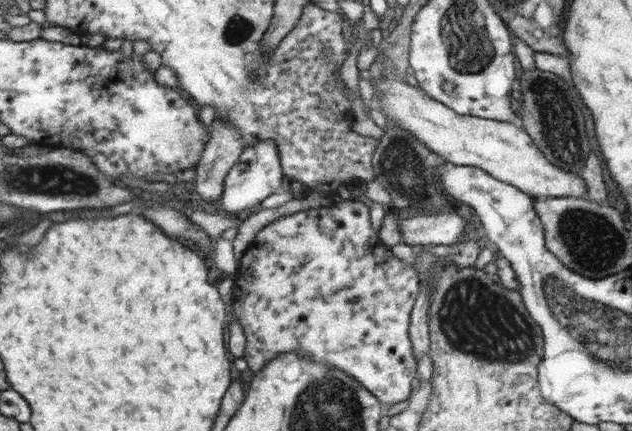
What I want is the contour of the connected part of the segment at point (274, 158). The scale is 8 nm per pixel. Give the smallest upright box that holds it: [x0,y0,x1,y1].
[216,140,282,216]

